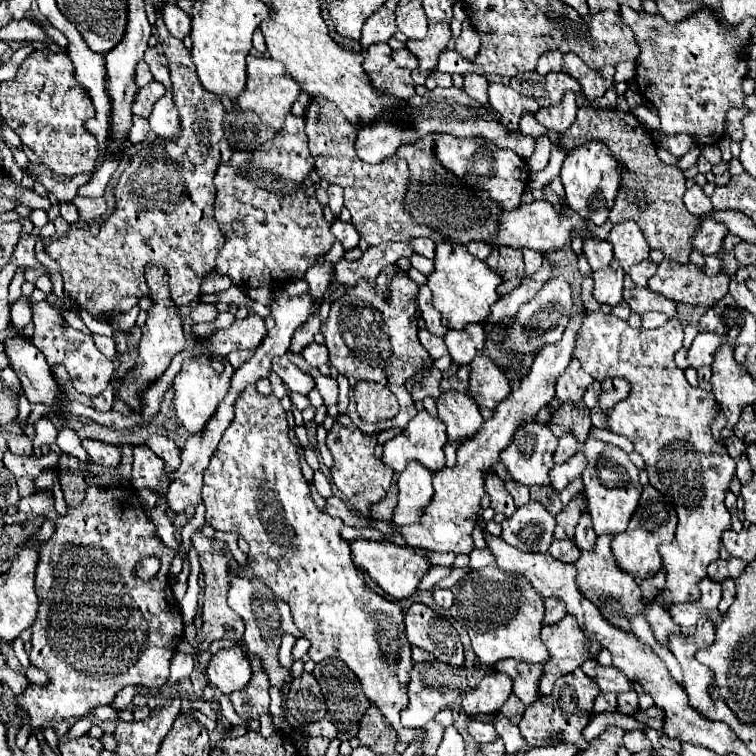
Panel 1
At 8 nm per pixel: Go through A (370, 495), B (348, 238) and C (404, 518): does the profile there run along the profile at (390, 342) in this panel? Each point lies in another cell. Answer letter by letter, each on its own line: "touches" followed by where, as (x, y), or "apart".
A: touches (350, 419)
B: apart
C: apart

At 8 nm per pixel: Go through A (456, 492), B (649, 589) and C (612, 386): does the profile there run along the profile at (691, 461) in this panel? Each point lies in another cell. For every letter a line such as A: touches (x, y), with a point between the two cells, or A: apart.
A: touches (576, 333)
B: touches (665, 579)
C: touches (626, 396)

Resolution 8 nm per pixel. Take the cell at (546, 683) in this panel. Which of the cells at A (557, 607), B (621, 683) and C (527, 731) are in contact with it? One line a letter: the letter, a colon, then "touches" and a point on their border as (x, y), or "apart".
A: touches (556, 620)
B: touches (587, 660)
C: touches (557, 679)

